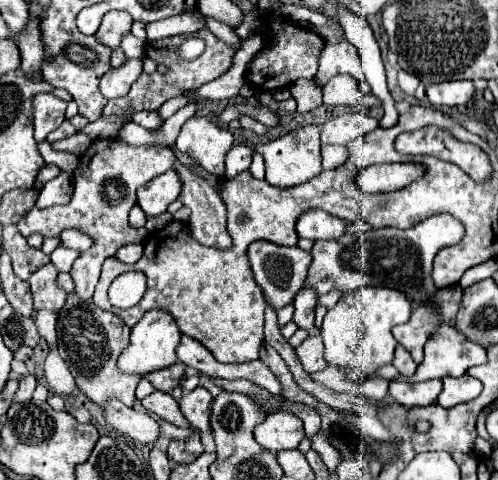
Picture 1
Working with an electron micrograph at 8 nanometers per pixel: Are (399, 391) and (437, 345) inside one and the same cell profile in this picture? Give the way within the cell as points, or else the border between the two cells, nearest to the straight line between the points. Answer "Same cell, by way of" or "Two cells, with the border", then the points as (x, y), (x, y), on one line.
Two cells, with the border (395, 380), (397, 382), (410, 382), (411, 384), (415, 384), (416, 382), (425, 382), (426, 380), (441, 379)

